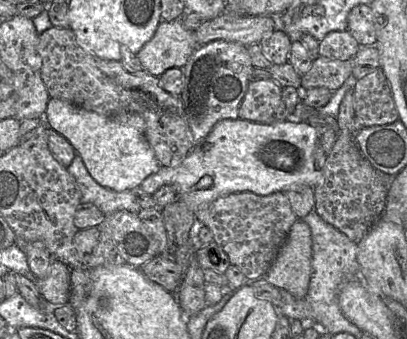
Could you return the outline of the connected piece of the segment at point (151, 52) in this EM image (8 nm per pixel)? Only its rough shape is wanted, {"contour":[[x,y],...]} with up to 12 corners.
{"contour":[[179,19],[162,20],[136,57],[159,77],[198,47]]}

